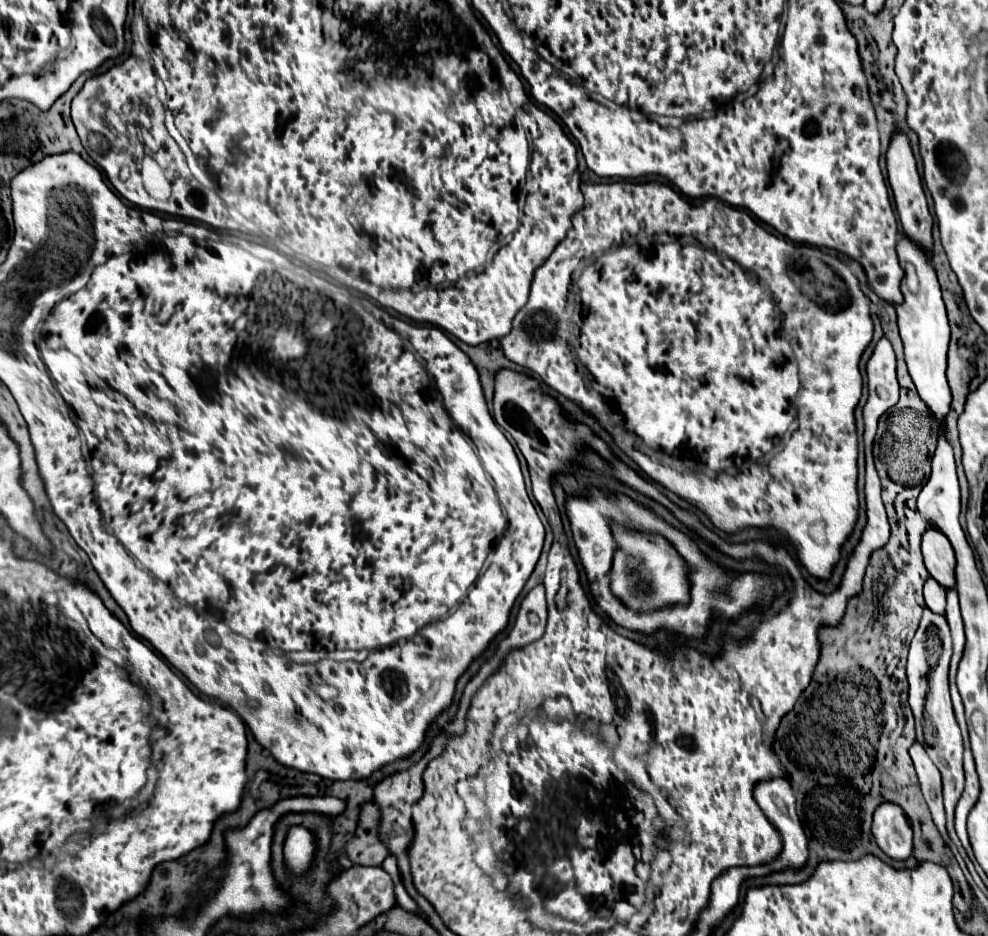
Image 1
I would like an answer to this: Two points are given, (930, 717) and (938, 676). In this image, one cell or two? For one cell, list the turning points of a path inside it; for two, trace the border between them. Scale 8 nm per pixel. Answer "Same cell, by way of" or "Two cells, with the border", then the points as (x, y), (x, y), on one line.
Same cell, by way of (937, 697)

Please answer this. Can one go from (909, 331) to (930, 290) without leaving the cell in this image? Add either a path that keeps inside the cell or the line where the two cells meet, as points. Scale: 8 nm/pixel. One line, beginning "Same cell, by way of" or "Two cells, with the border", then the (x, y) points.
Same cell, by way of (924, 323)

